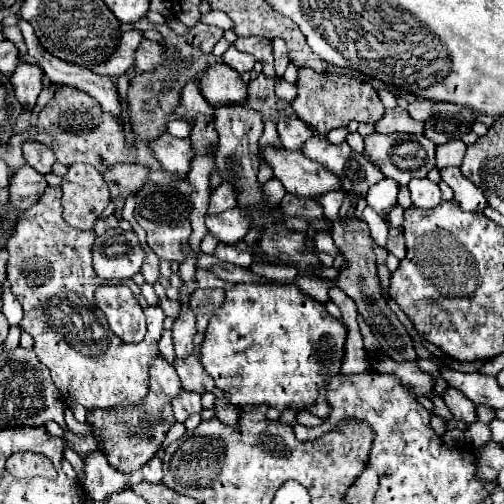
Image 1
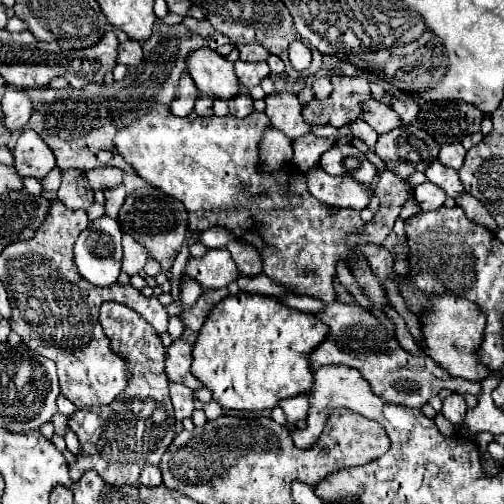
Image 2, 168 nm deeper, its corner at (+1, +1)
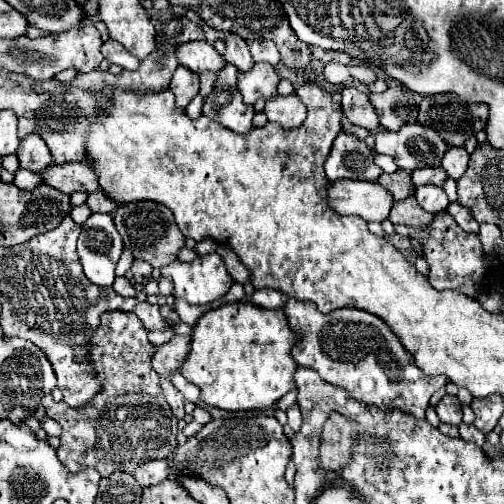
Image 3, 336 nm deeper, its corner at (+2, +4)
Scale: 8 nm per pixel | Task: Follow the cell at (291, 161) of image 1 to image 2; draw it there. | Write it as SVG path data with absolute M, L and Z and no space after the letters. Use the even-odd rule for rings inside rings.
M320 167L310 169L306 175L308 175L308 191L328 207L340 207L340 209L350 207L362 211L364 207L368 207L374 195L368 185L362 185L348 175L332 177Z

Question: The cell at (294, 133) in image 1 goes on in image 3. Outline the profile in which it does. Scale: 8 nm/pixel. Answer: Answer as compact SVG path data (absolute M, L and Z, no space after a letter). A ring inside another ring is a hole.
M275 94L265 104L265 114L269 122L277 122L283 128L291 130L303 124L305 120L305 104L299 100L297 94Z

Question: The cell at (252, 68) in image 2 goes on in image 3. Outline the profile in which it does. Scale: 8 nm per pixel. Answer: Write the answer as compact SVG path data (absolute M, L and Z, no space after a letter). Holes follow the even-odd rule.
M255 62L255 66L249 72L237 74L237 88L247 104L255 104L259 96L269 98L275 94L279 76L275 74L275 68L267 62Z

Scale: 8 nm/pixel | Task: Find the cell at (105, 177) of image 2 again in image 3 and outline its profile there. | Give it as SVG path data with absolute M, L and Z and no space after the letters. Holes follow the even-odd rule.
M73 162L73 164L63 164L63 166L49 166L43 170L43 180L45 184L65 192L97 192L99 190L99 176L95 176L95 168L87 162Z

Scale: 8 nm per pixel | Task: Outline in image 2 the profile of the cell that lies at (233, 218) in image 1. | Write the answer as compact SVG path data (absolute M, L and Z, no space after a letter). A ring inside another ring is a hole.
M212 227L208 231L202 231L202 235L200 235L200 243L208 249L222 249L232 239L234 239L234 235L228 235L228 229L224 229L224 227Z

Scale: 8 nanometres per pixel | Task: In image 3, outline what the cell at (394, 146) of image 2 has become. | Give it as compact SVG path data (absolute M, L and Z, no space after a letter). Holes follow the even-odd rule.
M405 124L397 132L379 132L375 136L375 148L379 154L391 156L399 168L413 172L415 168L439 166L447 144L431 128Z

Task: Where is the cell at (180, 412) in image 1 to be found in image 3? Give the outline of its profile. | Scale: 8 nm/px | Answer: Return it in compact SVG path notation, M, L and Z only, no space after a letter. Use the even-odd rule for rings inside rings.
M161 378L161 388L163 388L163 394L165 394L165 398L167 398L173 414L175 414L177 418L183 418L183 416L185 416L185 410L183 410L185 398L183 398L183 394L181 394L181 392L171 384L171 380L167 380L167 378Z

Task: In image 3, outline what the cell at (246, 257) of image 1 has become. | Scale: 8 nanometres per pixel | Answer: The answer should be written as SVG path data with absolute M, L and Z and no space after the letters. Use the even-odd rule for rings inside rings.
M217 252L197 256L193 262L175 260L167 268L161 268L161 276L173 282L173 298L189 304L209 304L225 296L233 284Z

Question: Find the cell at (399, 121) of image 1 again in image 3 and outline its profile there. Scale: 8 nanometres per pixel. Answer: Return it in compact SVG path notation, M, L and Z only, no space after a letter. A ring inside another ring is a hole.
M343 88L341 94L343 94L343 102L341 102L343 112L351 124L363 126L367 130L379 128L377 112L375 112L373 104L369 104L369 94L365 94L357 88Z

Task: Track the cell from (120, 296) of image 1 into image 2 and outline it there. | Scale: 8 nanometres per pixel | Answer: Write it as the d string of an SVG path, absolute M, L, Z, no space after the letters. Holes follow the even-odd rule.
M120 303L102 305L102 329L110 339L110 349L128 363L128 385L110 405L76 409L68 417L68 427L80 441L80 453L74 463L80 463L86 471L94 469L110 485L136 485L142 467L158 465L176 435L176 419L164 375L164 345L152 325Z

